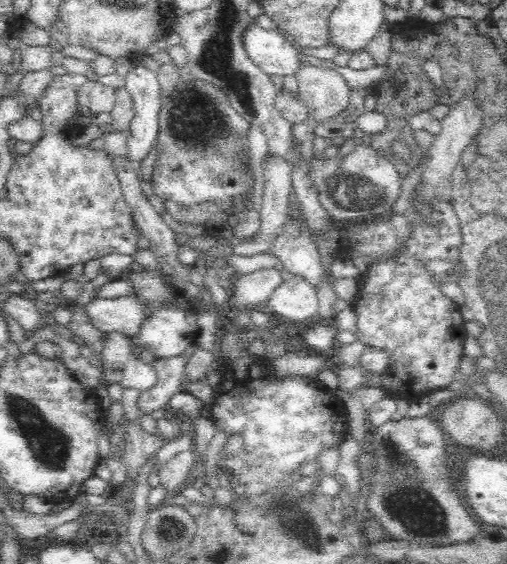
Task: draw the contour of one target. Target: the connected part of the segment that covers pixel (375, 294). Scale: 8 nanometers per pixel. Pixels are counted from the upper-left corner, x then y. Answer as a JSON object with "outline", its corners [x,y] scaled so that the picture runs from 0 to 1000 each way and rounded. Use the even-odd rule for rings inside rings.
{"outline":[[[838,316],[803,358],[811,365],[807,376],[830,394],[821,397],[799,385],[799,422],[785,424],[775,445],[748,452],[724,482],[702,493],[702,521],[690,543],[700,559],[700,605],[708,603],[720,619],[744,619],[763,629],[759,661],[744,670],[759,702],[824,715],[899,674],[897,658],[915,629],[919,569],[905,551],[909,543],[874,523],[870,507],[882,500],[907,504],[925,475],[907,452],[913,413],[888,353],[876,351],[864,333],[852,337],[850,321]],[[858,459],[890,465],[890,479],[874,486],[842,479],[840,465]]]}

